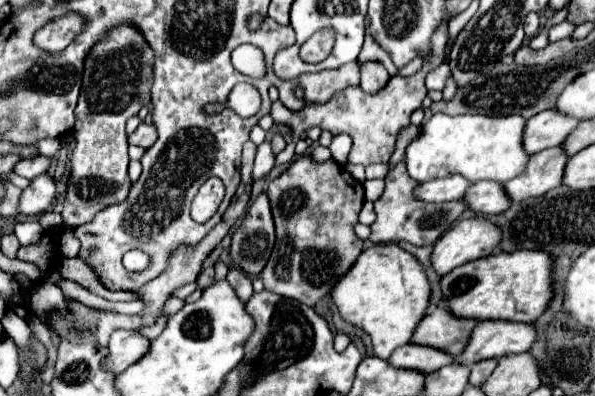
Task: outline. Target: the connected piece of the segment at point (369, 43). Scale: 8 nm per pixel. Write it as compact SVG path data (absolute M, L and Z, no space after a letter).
M369 22L365 24L365 44L363 44L363 50L359 54L359 60L361 62L365 62L365 60L379 60L385 66L391 77L398 75L398 68L393 64L391 58L387 56L387 52L381 50L381 46L373 40Z

